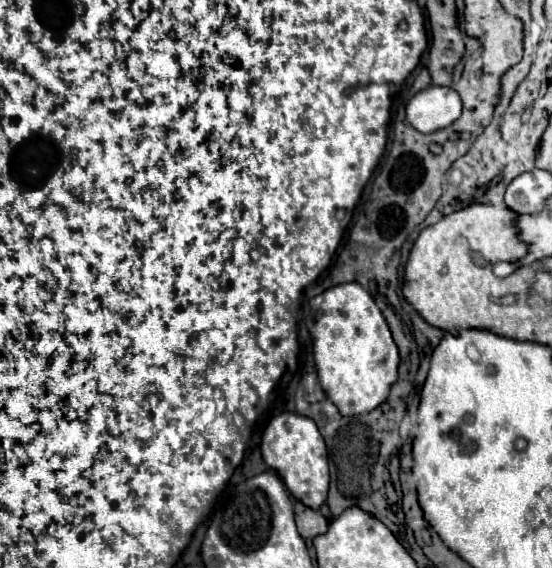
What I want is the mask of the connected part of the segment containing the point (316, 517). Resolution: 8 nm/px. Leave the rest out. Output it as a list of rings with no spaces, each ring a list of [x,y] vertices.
[[[296,502],[294,512],[296,512],[296,526],[302,538],[316,538],[320,534],[326,534],[328,520],[318,510],[306,508],[302,502]]]

